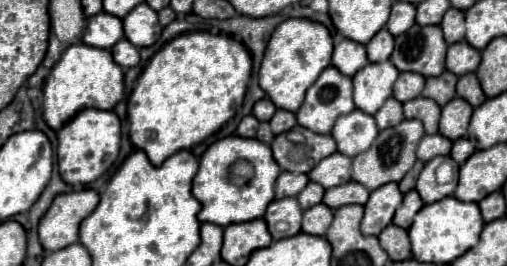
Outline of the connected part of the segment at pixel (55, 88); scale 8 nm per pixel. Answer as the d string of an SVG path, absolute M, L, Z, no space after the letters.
M86 43L70 45L60 61L52 67L44 89L42 89L42 111L44 121L50 129L60 129L64 123L68 123L78 111L84 107L96 107L96 109L114 109L116 103L124 95L124 73L122 67L116 67L116 61L112 59L112 53L108 49L90 47Z

